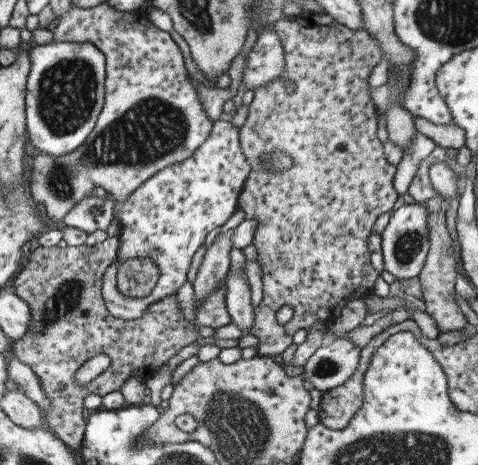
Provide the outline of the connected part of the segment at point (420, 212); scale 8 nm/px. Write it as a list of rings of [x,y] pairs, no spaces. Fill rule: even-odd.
[[[405,203],[391,212],[388,225],[382,232],[381,250],[384,268],[397,279],[419,276],[428,256],[428,209],[426,205]]]

